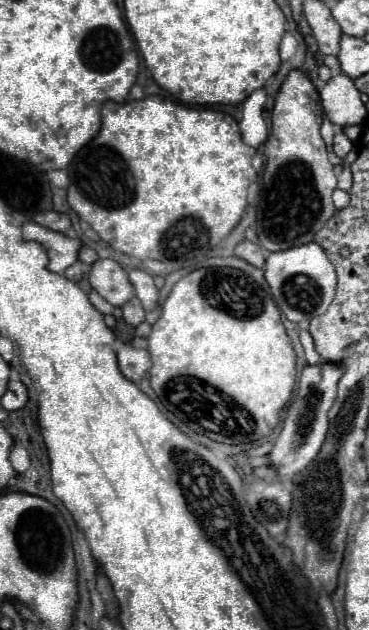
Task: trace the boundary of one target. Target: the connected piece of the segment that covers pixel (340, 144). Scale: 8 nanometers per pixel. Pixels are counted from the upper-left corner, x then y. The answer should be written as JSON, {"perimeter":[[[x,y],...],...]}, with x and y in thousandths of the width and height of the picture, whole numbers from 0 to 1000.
{"perimeter":[[[913,205],[908,221],[902,221],[902,240],[908,240],[908,246],[919,246],[919,249],[930,252],[951,237],[957,237],[957,227],[935,217],[935,211],[930,211],[930,208],[919,208],[919,205]]]}

